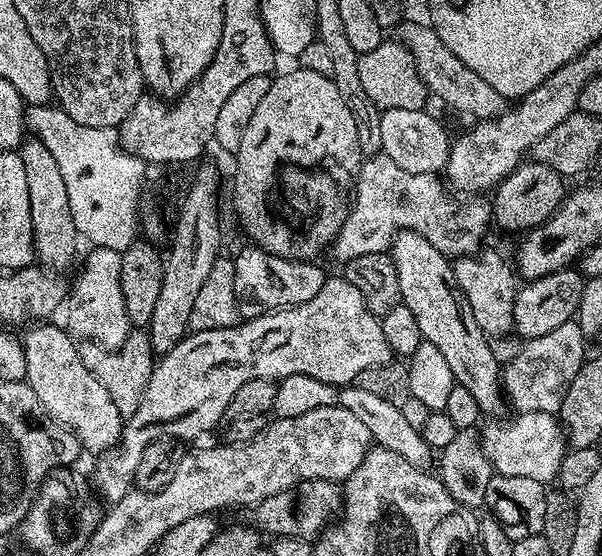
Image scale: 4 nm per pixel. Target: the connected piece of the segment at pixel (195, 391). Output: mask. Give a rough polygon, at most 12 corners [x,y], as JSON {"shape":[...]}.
{"shape":[[343,277],[185,334],[96,463],[111,505],[160,439],[196,439],[246,381],[351,384],[393,362]]}

